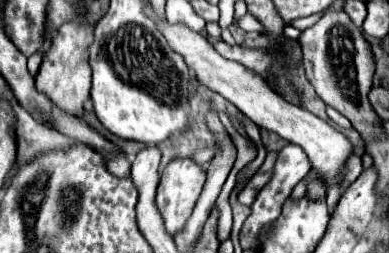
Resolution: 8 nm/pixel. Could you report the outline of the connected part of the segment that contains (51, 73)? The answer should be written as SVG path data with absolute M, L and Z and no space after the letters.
M67 21L57 29L57 37L53 37L53 45L45 51L43 63L35 77L35 85L41 93L45 93L57 107L81 115L83 101L89 97L91 89L91 69L89 69L89 45L93 43L93 29L95 25L77 25L77 21Z

